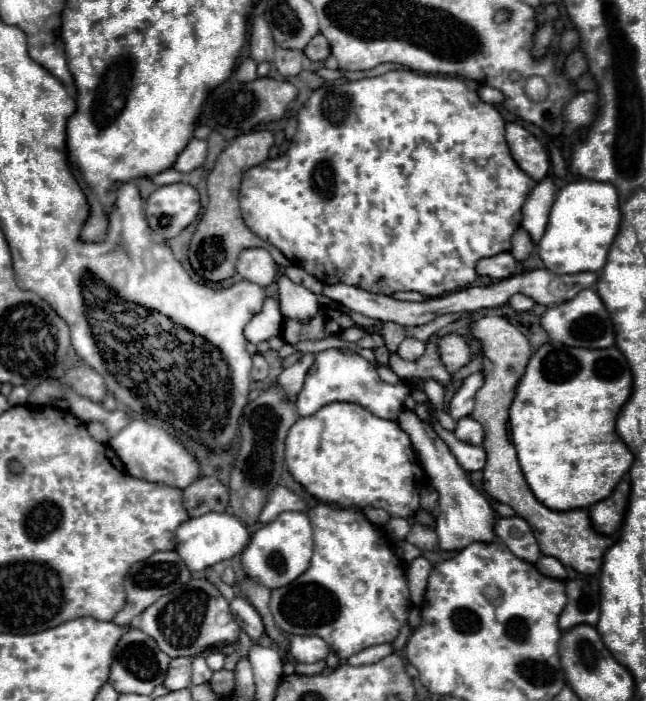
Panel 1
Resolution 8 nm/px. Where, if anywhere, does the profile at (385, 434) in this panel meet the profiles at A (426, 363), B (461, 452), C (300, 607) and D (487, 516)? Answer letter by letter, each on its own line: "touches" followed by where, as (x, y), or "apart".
A: apart
B: apart
C: touches (340, 507)
D: touches (409, 439)

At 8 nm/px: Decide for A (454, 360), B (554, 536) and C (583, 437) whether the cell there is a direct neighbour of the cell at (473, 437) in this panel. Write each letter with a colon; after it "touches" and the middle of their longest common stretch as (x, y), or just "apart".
A: apart
B: touches (481, 427)
C: apart

